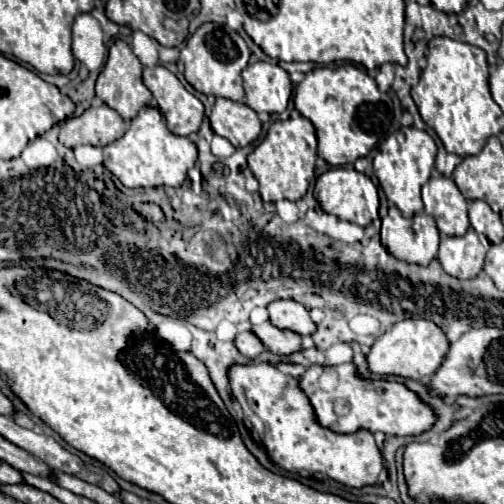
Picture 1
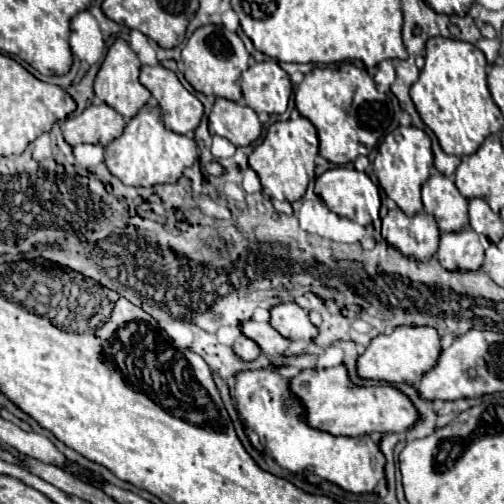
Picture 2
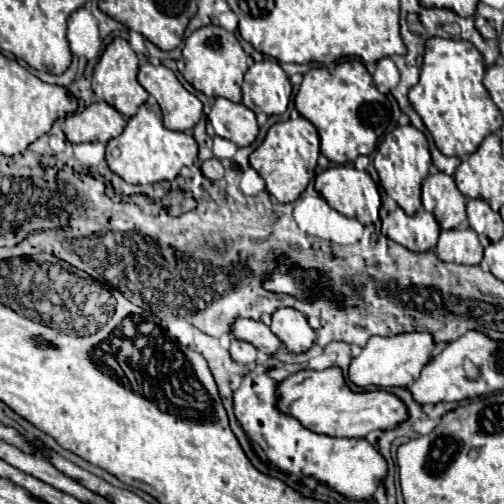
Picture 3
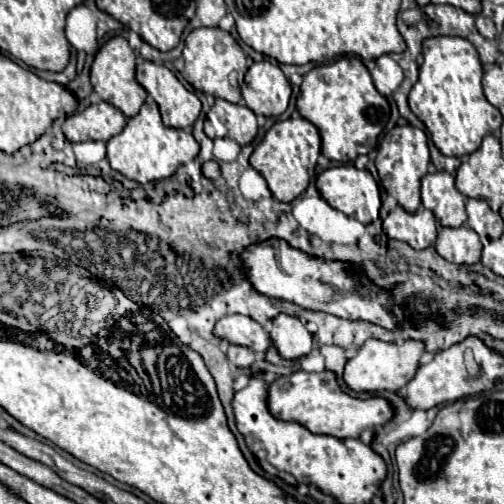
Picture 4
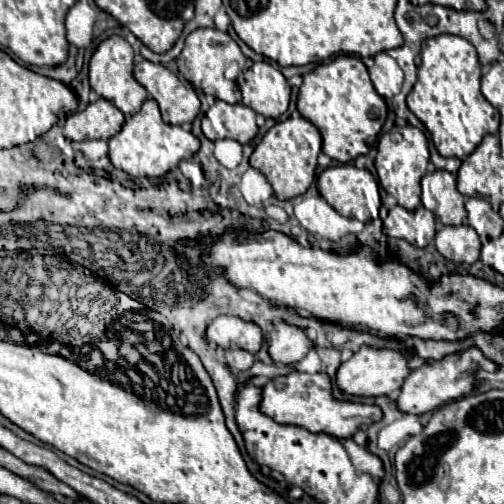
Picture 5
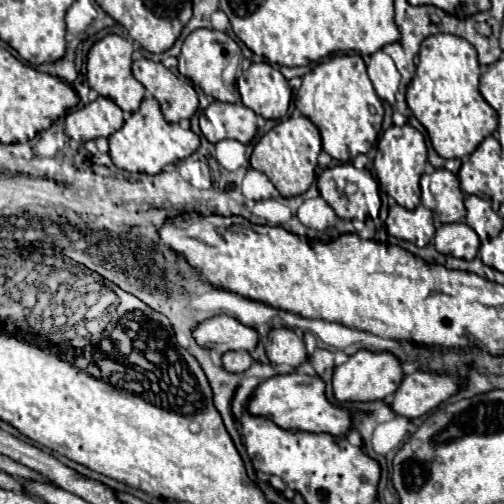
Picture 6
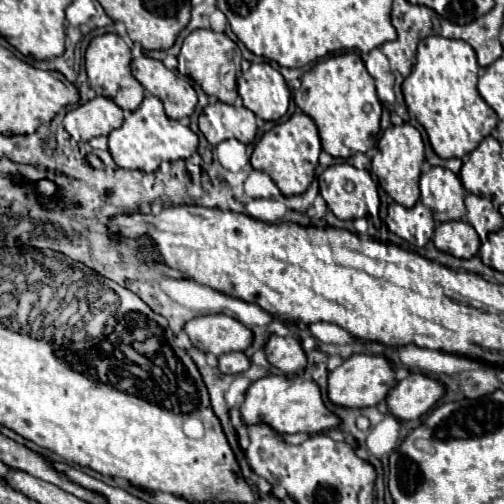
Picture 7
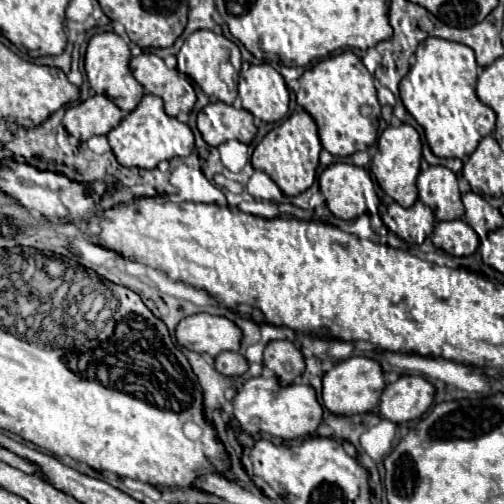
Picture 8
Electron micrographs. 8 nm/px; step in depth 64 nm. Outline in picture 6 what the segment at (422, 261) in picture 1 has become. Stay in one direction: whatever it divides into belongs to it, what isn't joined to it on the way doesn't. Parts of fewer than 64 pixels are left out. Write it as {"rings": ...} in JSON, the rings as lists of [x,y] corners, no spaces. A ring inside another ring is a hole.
{"rings":[[[422,204],[414,210],[406,210],[402,206],[392,206],[385,220],[386,230],[394,238],[408,240],[416,246],[426,246],[434,236],[434,218],[428,208]]]}

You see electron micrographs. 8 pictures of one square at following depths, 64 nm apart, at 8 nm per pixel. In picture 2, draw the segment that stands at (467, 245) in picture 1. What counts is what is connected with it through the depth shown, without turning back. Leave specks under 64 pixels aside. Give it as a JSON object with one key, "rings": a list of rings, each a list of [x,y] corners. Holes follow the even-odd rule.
{"rings":[[[464,228],[462,232],[442,232],[440,248],[436,252],[440,264],[454,270],[480,270],[484,262],[484,248],[478,240],[478,234],[472,228]]]}

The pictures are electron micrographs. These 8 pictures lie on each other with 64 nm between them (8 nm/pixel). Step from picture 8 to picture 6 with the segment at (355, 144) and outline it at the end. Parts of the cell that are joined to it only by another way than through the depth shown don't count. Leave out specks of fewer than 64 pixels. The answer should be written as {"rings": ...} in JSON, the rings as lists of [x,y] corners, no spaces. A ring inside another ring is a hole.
{"rings":[[[358,54],[332,56],[302,76],[296,108],[320,130],[322,150],[340,162],[348,162],[374,148],[384,120],[382,100],[376,96],[366,74],[366,64]]]}

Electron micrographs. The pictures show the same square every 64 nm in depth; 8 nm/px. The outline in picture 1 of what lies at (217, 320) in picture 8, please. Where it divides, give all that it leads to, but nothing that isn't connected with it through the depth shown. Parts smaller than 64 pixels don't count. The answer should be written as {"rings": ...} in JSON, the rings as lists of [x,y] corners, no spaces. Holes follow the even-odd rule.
{"rings":[[[272,322],[252,326],[252,332],[256,332],[256,336],[260,336],[264,346],[278,356],[290,356],[290,354],[298,352],[300,346],[302,346],[302,336],[300,334],[296,334],[292,330],[276,328]]]}

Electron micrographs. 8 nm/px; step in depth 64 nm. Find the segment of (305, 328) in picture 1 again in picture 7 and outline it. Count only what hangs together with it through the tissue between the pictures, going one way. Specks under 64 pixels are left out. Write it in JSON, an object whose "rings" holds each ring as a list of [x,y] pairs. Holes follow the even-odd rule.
{"rings":[[[272,334],[264,352],[266,352],[266,360],[272,366],[276,366],[282,374],[294,376],[306,368],[306,354],[302,350],[300,340],[294,336]]]}

